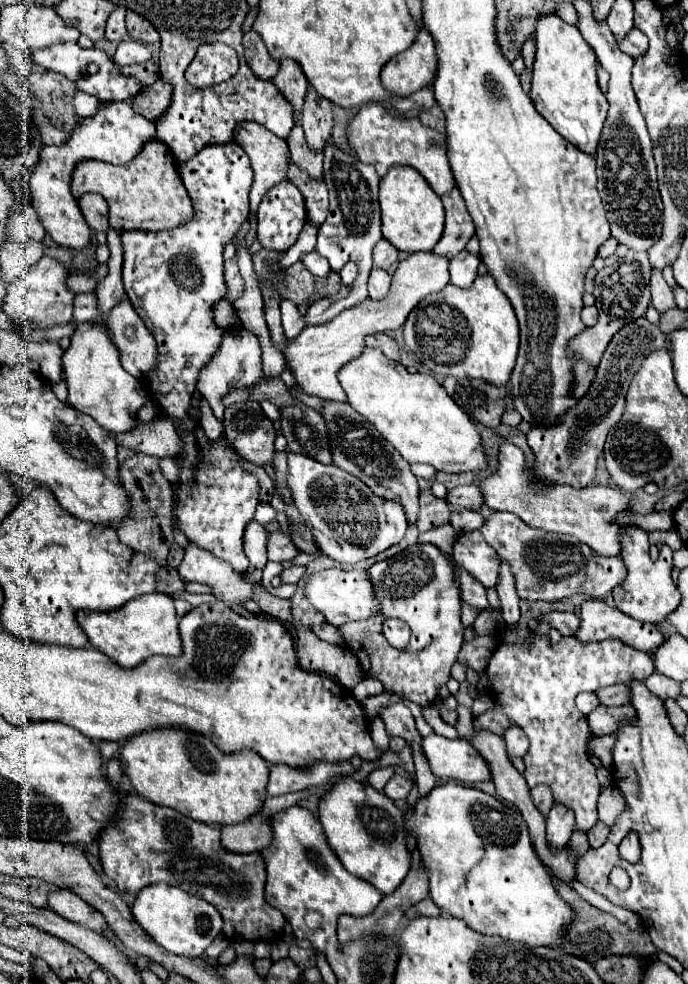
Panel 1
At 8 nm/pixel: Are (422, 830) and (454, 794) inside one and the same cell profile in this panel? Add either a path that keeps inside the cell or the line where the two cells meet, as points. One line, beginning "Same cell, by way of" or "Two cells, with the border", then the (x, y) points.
Same cell, by way of (425, 828)

